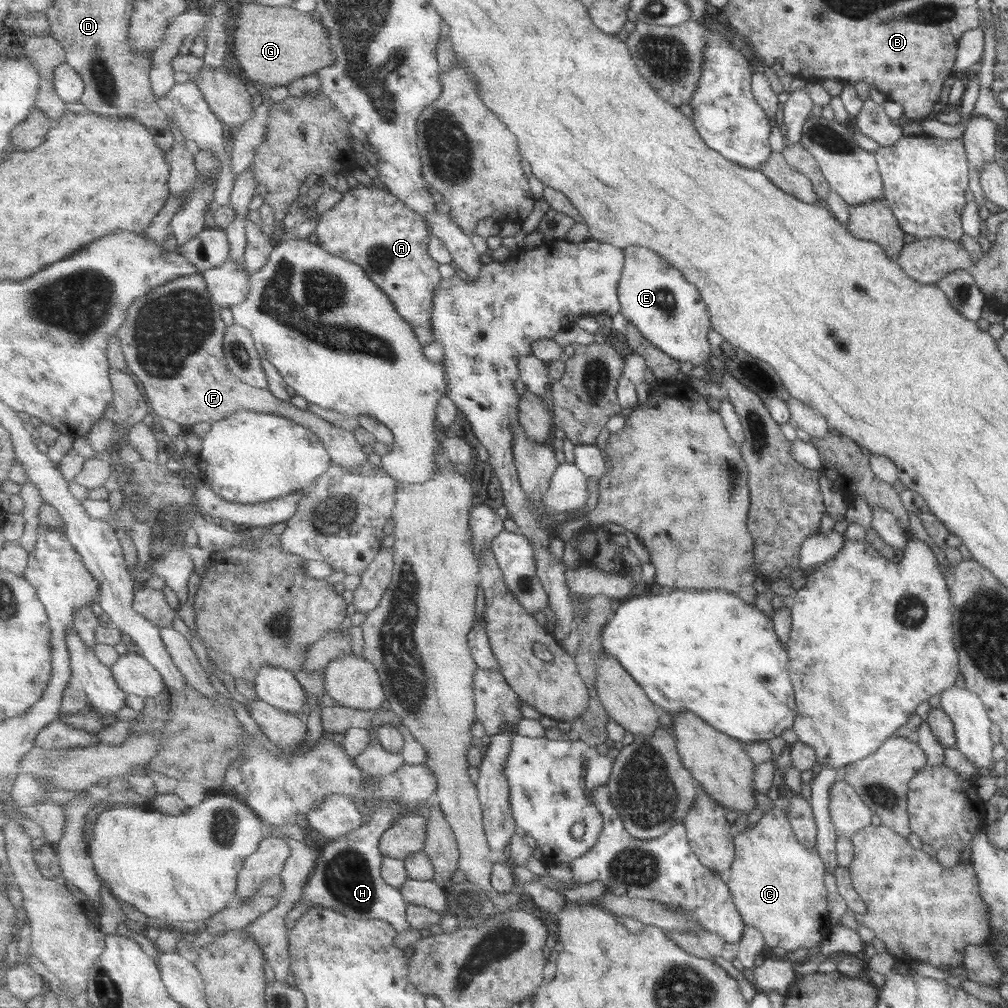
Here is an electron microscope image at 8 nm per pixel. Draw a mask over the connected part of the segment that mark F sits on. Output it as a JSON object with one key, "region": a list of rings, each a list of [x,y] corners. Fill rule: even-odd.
{"region":[[[202,272],[180,277],[157,287],[148,296],[141,296],[130,307],[127,321],[117,334],[121,338],[129,370],[138,378],[156,417],[170,418],[191,430],[192,426],[200,422],[212,424],[225,420],[241,410],[279,414],[290,417],[317,432],[325,441],[326,448],[329,448],[329,453],[335,462],[344,464],[346,468],[360,468],[367,464],[369,454],[362,450],[363,444],[357,439],[357,434],[352,428],[341,421],[329,422],[320,418],[318,414],[311,412],[310,408],[302,410],[290,400],[278,398],[270,389],[248,384],[230,368],[225,354],[225,338],[229,327],[224,322],[223,312],[223,306],[212,296]]]}

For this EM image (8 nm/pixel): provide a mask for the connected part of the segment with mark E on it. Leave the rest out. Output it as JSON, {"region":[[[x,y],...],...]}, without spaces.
{"region":[[[634,245],[626,248],[625,253],[627,256],[625,271],[619,284],[622,313],[644,333],[648,340],[657,344],[662,351],[673,358],[680,362],[691,362],[694,366],[705,364],[710,358],[710,344],[708,344],[710,322],[708,322],[707,304],[702,300],[701,289],[686,280],[682,269],[672,266],[666,258],[662,258],[652,248]]]}

